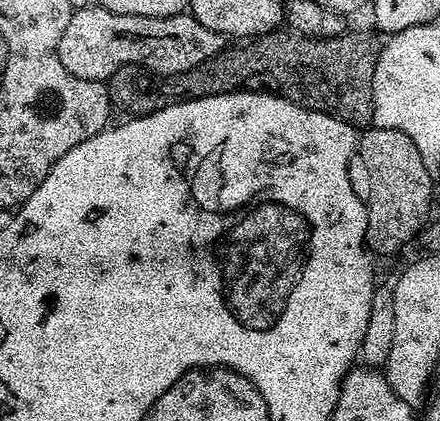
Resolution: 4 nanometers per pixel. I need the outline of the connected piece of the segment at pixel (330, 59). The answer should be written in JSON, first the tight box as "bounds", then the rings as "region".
{"bounds":[106,30,377,126],"region":[[[272,30],[265,36],[248,39],[240,48],[224,47],[215,57],[193,66],[188,72],[178,72],[172,76],[163,76],[159,72],[150,72],[142,64],[126,64],[121,66],[106,81],[107,93],[111,96],[111,103],[128,117],[148,116],[154,112],[165,110],[169,106],[184,104],[186,100],[200,100],[213,98],[226,92],[269,92],[272,96],[280,96],[302,108],[314,112],[324,112],[335,116],[341,122],[352,126],[367,126],[371,119],[371,87],[373,74],[377,66],[377,44],[359,32],[348,31],[342,36],[333,38],[309,37],[292,34],[287,30]]]}

